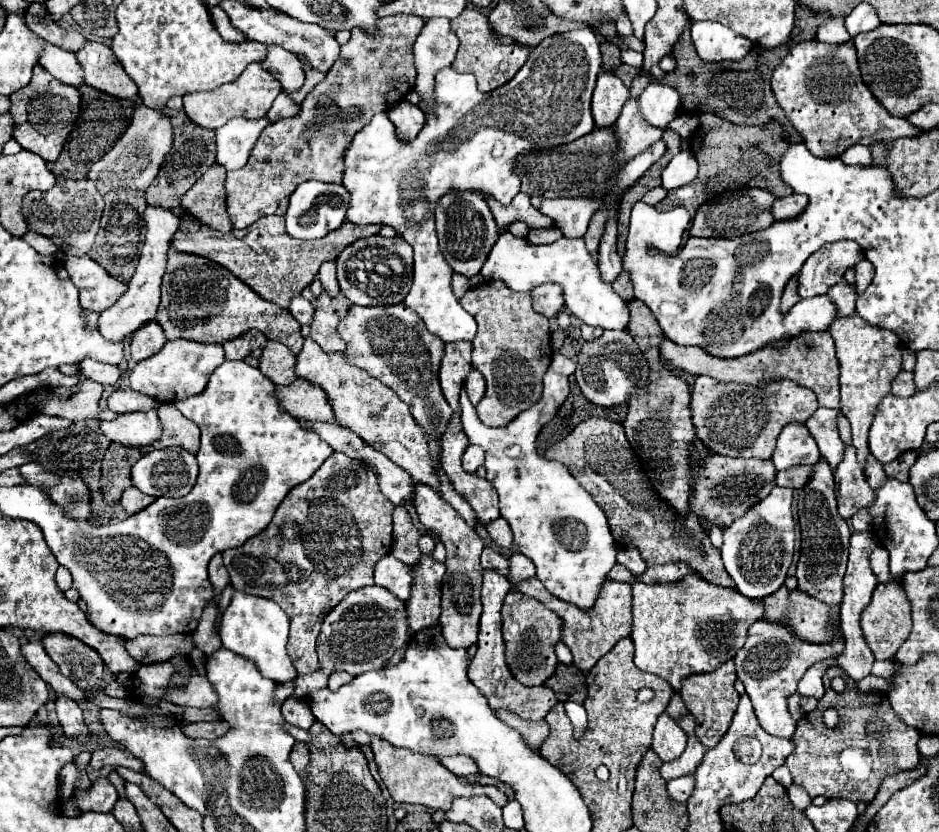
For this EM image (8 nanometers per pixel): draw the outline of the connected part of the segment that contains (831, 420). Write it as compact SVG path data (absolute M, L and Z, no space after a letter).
M818 407L816 413L806 421L806 427L816 439L822 457L830 463L830 467L836 467L842 461L842 451L844 451L844 443L838 437L836 429L836 409Z

